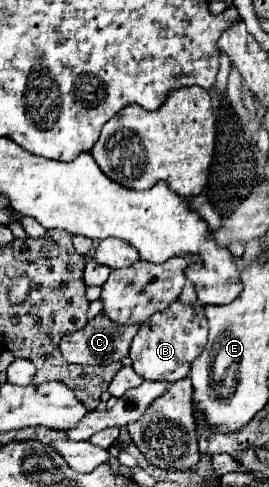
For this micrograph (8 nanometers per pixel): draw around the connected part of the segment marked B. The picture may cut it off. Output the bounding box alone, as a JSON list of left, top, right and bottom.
[130,300,208,382]

